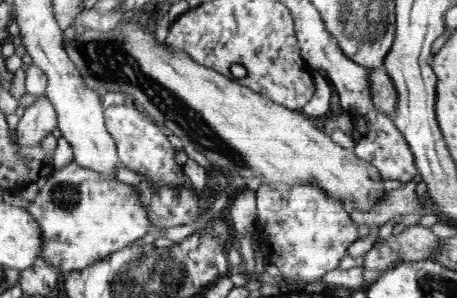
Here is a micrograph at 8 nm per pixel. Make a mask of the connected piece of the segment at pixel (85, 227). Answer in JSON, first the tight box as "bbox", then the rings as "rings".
{"bbox":[26,161,155,274],"rings":[[[72,161],[68,166],[54,172],[40,184],[40,190],[30,207],[26,210],[38,222],[43,243],[40,258],[54,268],[68,274],[79,271],[95,262],[110,256],[113,252],[135,244],[155,228],[148,220],[148,209],[139,199],[135,186],[119,181],[117,177],[107,177],[92,169],[76,165]]]}

